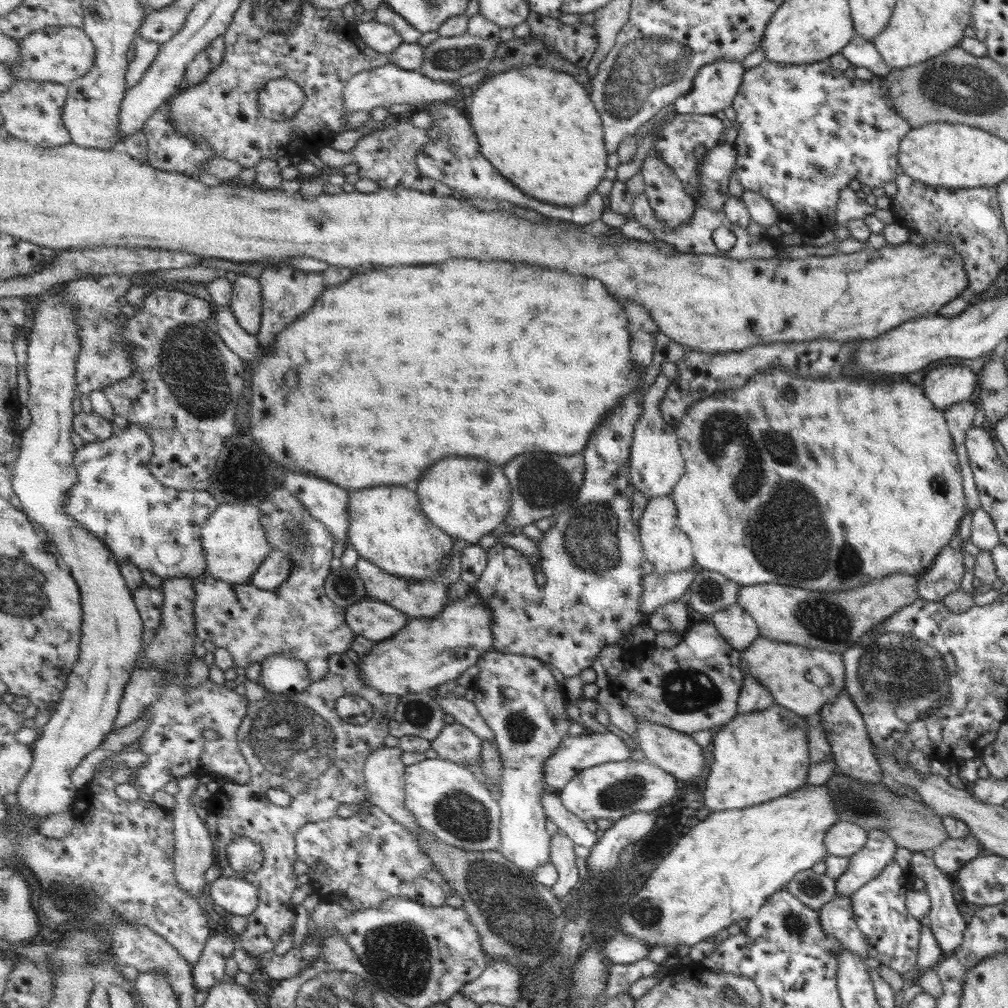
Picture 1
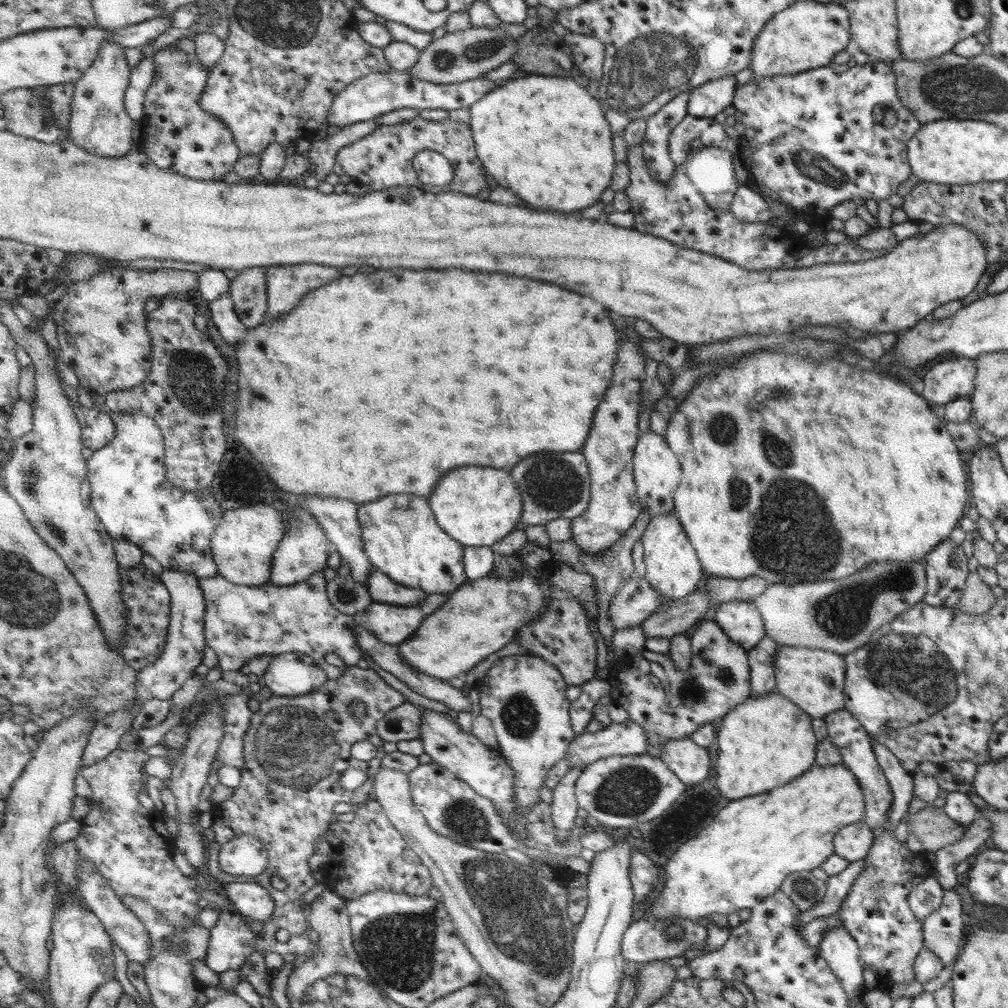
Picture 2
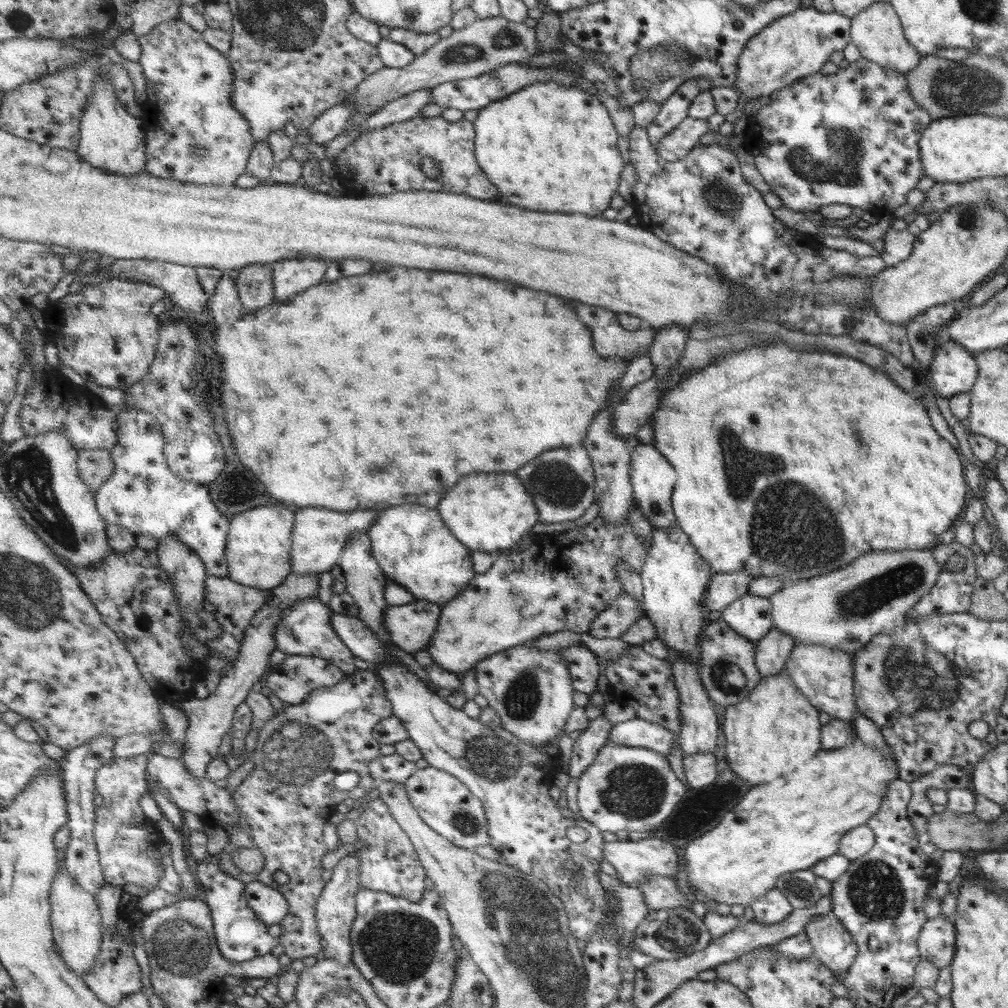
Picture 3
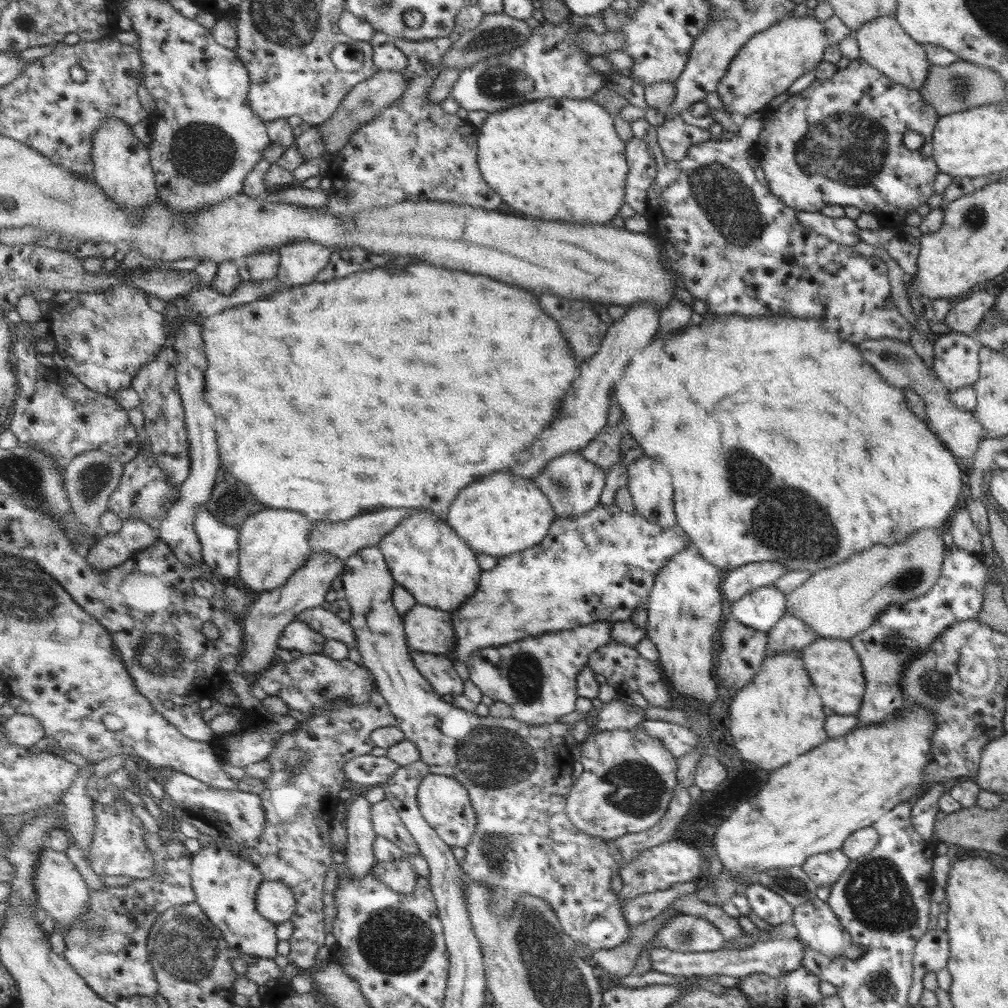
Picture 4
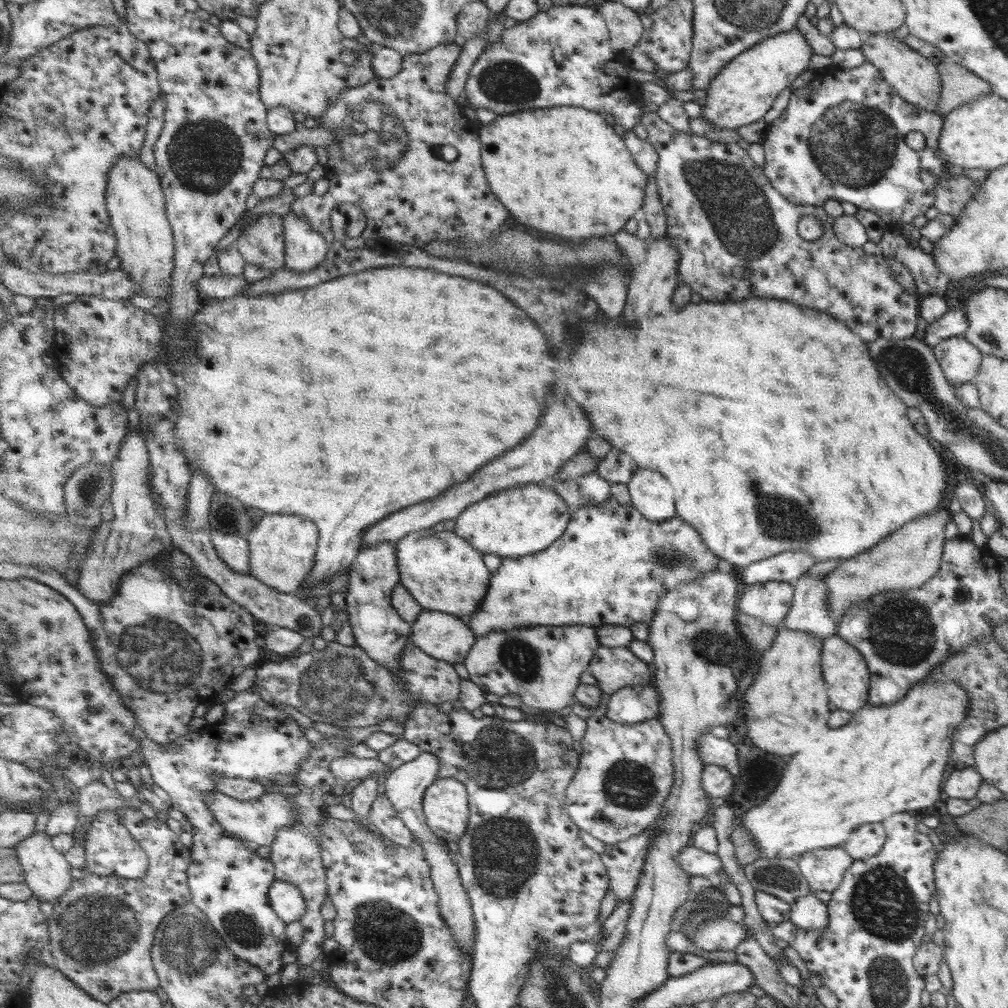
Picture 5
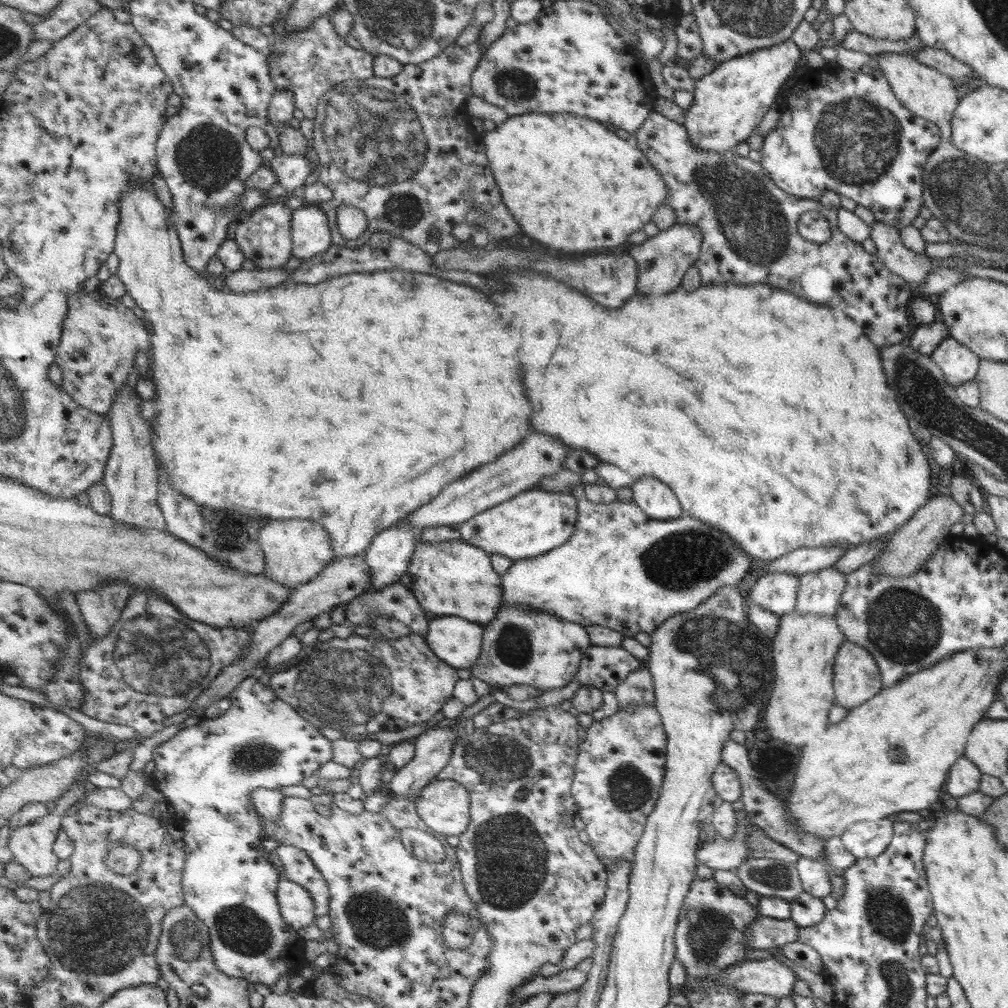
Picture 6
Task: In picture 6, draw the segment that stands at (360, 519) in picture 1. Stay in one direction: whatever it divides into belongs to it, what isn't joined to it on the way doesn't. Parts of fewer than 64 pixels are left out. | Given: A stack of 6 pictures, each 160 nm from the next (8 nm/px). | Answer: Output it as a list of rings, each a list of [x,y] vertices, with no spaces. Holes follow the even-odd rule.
[[[462,538],[429,543],[419,539],[409,570],[409,575],[413,578],[411,588],[422,607],[433,616],[460,616],[475,623],[487,624],[497,616],[497,610],[504,606],[503,577],[491,562],[491,554],[486,549],[469,544]]]

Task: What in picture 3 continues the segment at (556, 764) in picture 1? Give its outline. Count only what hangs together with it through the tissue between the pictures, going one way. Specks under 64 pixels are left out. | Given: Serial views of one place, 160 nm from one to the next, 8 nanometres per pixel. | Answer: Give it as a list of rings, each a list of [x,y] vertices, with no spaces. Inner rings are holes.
[[[635,717],[614,725],[608,742],[655,749],[667,756],[676,745],[676,734],[662,724]]]

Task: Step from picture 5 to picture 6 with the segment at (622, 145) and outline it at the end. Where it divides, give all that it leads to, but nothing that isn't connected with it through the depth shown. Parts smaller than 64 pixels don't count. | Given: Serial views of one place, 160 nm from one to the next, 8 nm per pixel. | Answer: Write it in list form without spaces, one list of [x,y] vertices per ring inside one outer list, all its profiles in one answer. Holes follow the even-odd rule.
[[[534,112],[529,115],[510,116],[505,122],[499,124],[496,129],[486,131],[483,134],[482,142],[487,145],[488,159],[490,167],[494,172],[495,180],[499,182],[499,188],[503,192],[503,198],[507,200],[507,208],[511,208],[511,212],[515,212],[515,220],[519,220],[519,224],[523,224],[523,230],[527,232],[527,236],[543,242],[545,246],[551,246],[555,250],[563,250],[565,252],[587,252],[587,250],[603,250],[603,248],[619,248],[619,246],[627,245],[627,237],[633,232],[641,230],[643,224],[649,224],[653,214],[657,212],[662,204],[670,195],[667,184],[663,180],[661,171],[643,155],[636,144],[632,141],[620,138],[613,131],[605,128],[605,124],[598,120],[593,120],[587,116],[575,116],[570,112],[555,112],[553,114],[543,114]]]

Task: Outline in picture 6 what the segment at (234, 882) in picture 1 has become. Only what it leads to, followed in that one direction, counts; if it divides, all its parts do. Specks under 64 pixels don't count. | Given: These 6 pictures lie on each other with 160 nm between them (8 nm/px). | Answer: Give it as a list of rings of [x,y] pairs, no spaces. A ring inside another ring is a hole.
[[[282,879],[279,882],[278,902],[286,922],[295,931],[315,924],[315,902],[302,884]]]

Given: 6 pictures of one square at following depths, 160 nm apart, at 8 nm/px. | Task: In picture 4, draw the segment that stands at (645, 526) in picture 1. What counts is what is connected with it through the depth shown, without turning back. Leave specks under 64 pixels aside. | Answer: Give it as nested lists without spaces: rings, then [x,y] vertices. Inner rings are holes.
[[[691,542],[683,552],[678,552],[678,555],[662,568],[657,575],[650,597],[646,629],[648,637],[657,645],[661,654],[659,663],[663,665],[663,670],[671,681],[672,687],[675,688],[675,692],[691,700],[697,700],[699,704],[709,708],[711,702],[715,702],[717,698],[715,694],[717,680],[713,680],[711,668],[713,668],[713,654],[717,650],[713,638],[719,632],[717,622],[721,622],[721,600],[724,599],[721,590],[721,570],[707,561]]]

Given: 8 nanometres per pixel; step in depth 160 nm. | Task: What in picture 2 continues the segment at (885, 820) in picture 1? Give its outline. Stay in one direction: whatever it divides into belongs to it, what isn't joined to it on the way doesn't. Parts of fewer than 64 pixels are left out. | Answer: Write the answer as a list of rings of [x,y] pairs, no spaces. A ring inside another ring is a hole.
[[[928,804],[923,809],[908,815],[907,824],[908,832],[911,831],[913,836],[919,840],[924,852],[934,853],[936,850],[957,842],[965,832],[965,826],[952,821],[943,811],[942,808],[933,807]]]

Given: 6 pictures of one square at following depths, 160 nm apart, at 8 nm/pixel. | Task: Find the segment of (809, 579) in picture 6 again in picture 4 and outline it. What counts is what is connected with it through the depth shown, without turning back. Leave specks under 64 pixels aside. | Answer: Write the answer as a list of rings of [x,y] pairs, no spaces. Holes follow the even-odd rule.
[[[783,613],[766,635],[769,656],[785,651],[800,651],[818,637],[804,622],[791,613]]]

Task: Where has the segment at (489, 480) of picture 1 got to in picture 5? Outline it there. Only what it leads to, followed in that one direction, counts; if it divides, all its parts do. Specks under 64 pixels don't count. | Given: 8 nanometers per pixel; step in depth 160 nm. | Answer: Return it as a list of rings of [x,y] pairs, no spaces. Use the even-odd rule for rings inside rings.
[[[529,483],[490,494],[467,508],[455,524],[455,532],[482,553],[517,558],[549,548],[570,524],[572,510],[549,483]]]

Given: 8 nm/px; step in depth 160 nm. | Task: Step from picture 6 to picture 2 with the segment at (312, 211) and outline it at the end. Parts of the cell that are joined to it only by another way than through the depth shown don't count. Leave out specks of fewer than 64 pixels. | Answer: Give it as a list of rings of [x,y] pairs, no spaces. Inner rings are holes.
[[[321,263],[275,265],[266,268],[268,301],[267,320],[273,320],[299,306],[305,295],[338,279],[347,271]]]

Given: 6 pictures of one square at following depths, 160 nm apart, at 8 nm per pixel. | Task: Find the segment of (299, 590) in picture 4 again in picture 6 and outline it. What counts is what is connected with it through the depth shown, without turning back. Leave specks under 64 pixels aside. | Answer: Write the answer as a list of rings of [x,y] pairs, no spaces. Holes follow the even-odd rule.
[[[143,184],[130,188],[124,194],[120,207],[122,222],[119,223],[114,252],[120,258],[117,275],[137,304],[137,310],[149,323],[153,336],[148,355],[156,386],[154,399],[159,405],[159,416],[152,426],[153,446],[158,463],[170,476],[172,485],[196,504],[211,510],[237,510],[251,518],[269,516],[263,518],[265,522],[286,519],[318,521],[331,533],[336,558],[365,555],[380,532],[397,526],[399,521],[429,504],[448,484],[489,462],[494,463],[507,452],[507,448],[513,450],[531,434],[529,418],[533,416],[533,404],[527,398],[526,372],[523,370],[526,360],[521,352],[521,340],[515,338],[511,328],[503,326],[497,306],[483,292],[445,278],[429,276],[430,273],[396,269],[351,273],[328,278],[319,284],[287,281],[268,289],[232,293],[224,285],[215,288],[187,264],[172,212],[161,204],[154,190]]]

